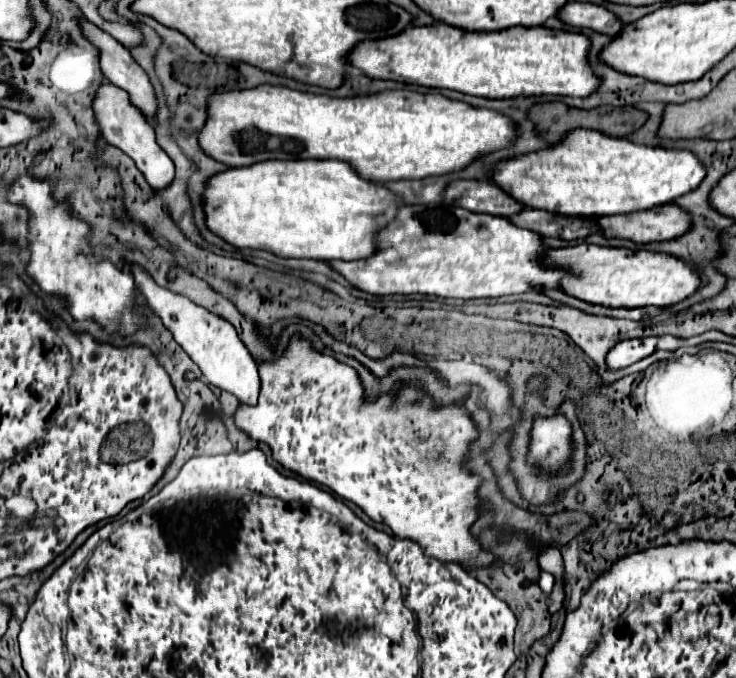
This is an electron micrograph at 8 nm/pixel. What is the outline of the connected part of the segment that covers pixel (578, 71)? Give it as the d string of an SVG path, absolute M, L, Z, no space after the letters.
M438 23L438 25L430 25L430 27L412 27L406 29L404 33L396 35L396 37L388 37L388 41L362 41L360 49L356 49L356 53L352 53L352 65L362 69L368 77L374 79L392 79L392 81L402 81L402 83L410 83L410 85L422 85L422 87L436 87L436 89L452 89L452 91L460 91L466 95L478 95L478 97L488 97L488 99L510 99L510 97L540 97L540 95L556 95L556 97L590 97L598 87L600 87L600 77L592 71L590 67L590 47L592 41L582 35L582 33L570 33L570 31L556 31L556 29L548 29L548 27L532 27L532 29L504 29L504 31L466 31L460 27L452 27L446 23Z

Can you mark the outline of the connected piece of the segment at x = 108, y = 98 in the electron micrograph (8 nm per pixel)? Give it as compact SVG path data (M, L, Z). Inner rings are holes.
M104 83L100 87L100 93L96 93L94 111L96 111L96 117L98 117L98 123L102 127L102 135L104 135L106 143L124 151L136 163L136 167L142 171L142 175L146 177L148 185L154 191L160 191L160 189L166 189L172 185L172 181L174 181L172 159L156 143L154 129L148 125L148 121L144 121L142 113L128 101L128 95L120 87L116 87L112 83Z

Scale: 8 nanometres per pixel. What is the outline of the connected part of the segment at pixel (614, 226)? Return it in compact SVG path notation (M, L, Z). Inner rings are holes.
M664 205L664 209L652 209L652 213L632 213L632 217L602 217L596 219L608 233L606 237L618 237L618 239L630 239L636 243L656 243L656 241L670 241L686 235L692 229L692 215L678 207L678 205Z

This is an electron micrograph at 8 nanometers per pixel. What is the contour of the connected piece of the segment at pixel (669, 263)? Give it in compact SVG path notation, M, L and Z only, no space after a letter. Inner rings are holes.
M582 243L576 247L552 249L552 261L556 261L556 265L568 265L568 269L576 269L576 273L584 273L584 277L572 277L572 281L564 281L564 293L604 307L668 307L682 303L704 285L700 273L692 265L668 253Z

